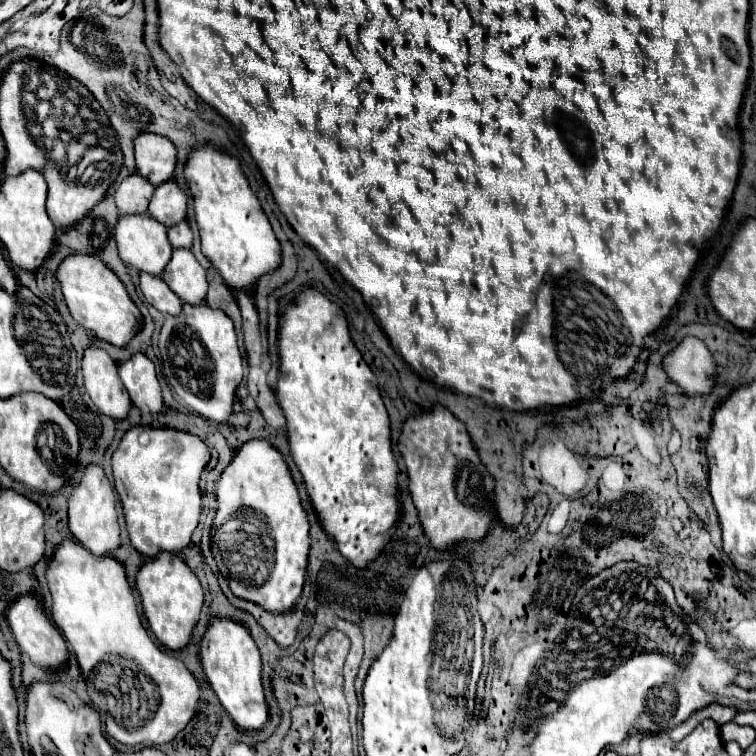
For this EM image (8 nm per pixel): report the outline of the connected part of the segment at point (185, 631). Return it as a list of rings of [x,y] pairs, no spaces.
[[[160,551],[154,559],[144,561],[144,565],[140,567],[136,575],[136,589],[140,593],[142,611],[156,639],[174,651],[186,647],[194,625],[198,623],[202,607],[202,587],[198,577],[188,569],[188,565],[178,555]]]

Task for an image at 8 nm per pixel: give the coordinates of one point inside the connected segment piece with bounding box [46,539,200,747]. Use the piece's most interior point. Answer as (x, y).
(92, 605)

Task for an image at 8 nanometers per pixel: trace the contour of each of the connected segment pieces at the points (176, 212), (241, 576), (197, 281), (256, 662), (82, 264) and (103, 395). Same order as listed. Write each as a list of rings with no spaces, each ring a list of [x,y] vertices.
[[[172,179],[164,181],[154,189],[148,211],[166,227],[176,225],[186,217],[186,195]]]
[[[264,439],[246,441],[234,455],[232,465],[228,465],[218,483],[216,483],[216,517],[212,523],[212,555],[222,577],[228,581],[228,587],[236,597],[248,599],[266,611],[284,613],[294,607],[296,599],[302,593],[306,563],[308,563],[308,517],[300,505],[298,489],[292,481],[288,465],[284,463],[280,451]]]
[[[190,249],[172,251],[172,259],[162,271],[162,279],[182,301],[190,305],[200,305],[206,297],[206,271]]]
[[[216,617],[204,633],[200,661],[214,693],[218,695],[232,721],[246,731],[262,729],[268,719],[268,705],[260,681],[260,653],[248,629],[238,621]]]
[[[88,253],[66,257],[56,269],[56,279],[76,323],[92,331],[98,339],[104,339],[116,347],[124,347],[140,331],[142,315],[138,307],[128,297],[122,281],[98,257]]]
[[[86,347],[82,357],[84,387],[94,405],[112,419],[124,419],[130,409],[130,397],[118,377],[118,365],[100,347]]]

